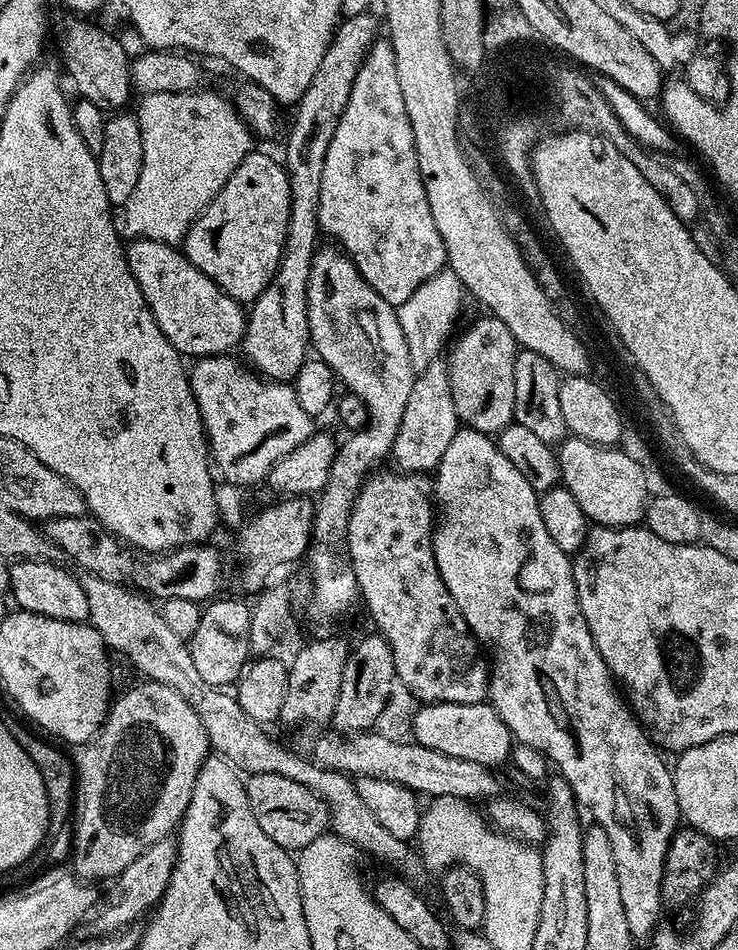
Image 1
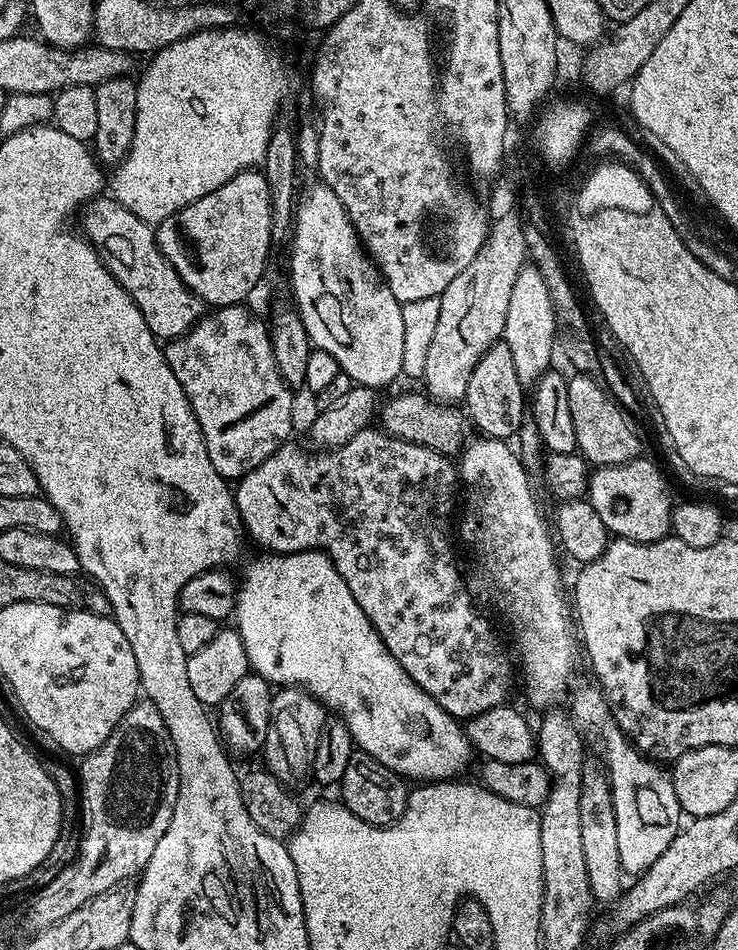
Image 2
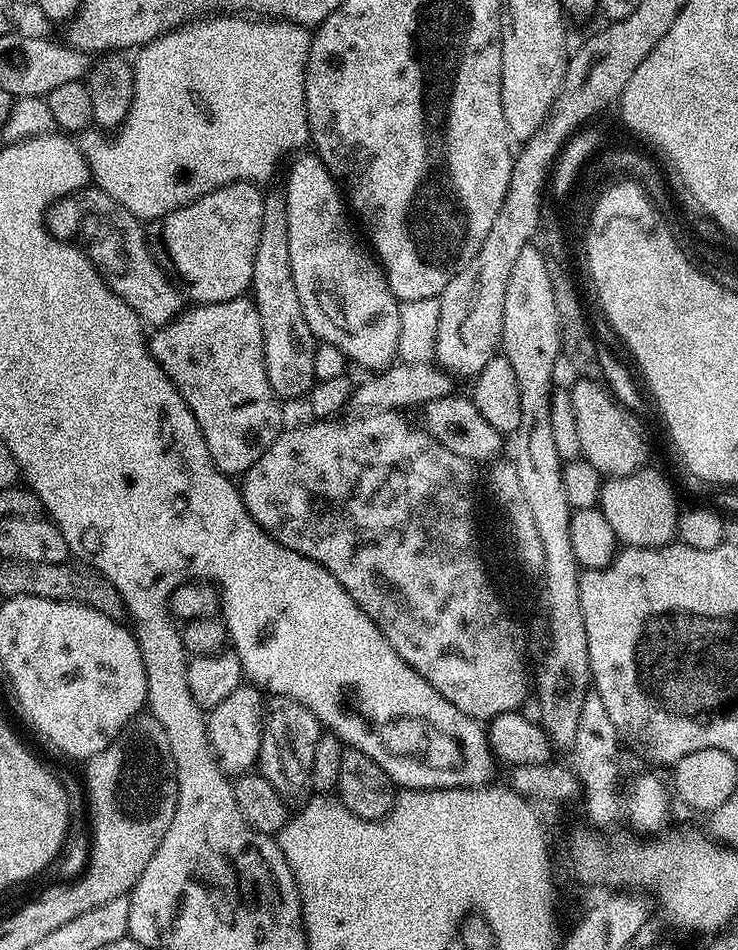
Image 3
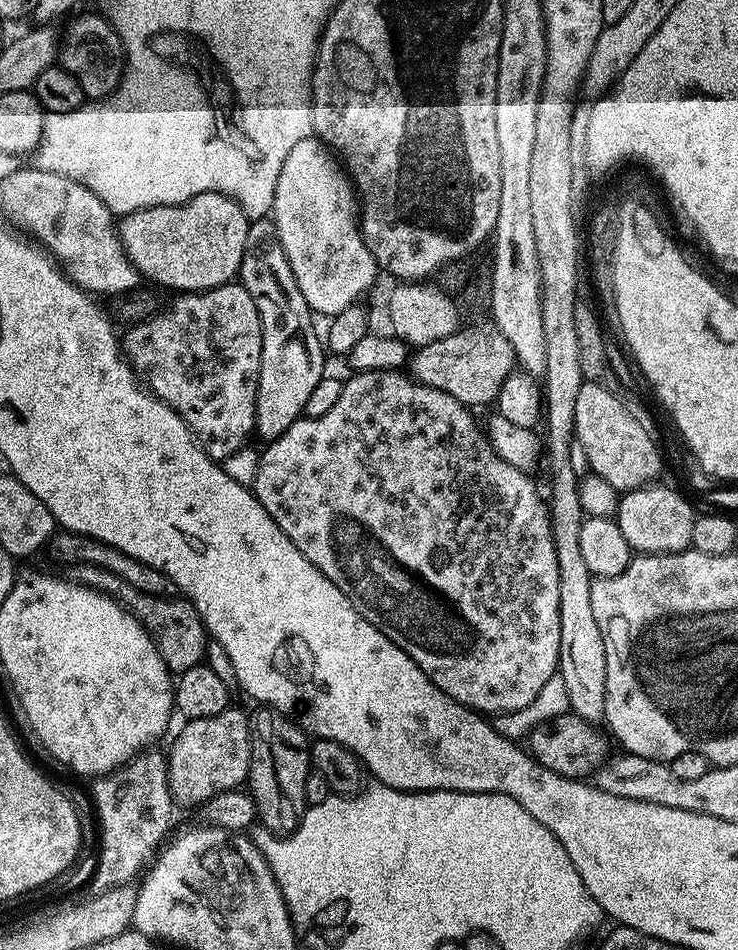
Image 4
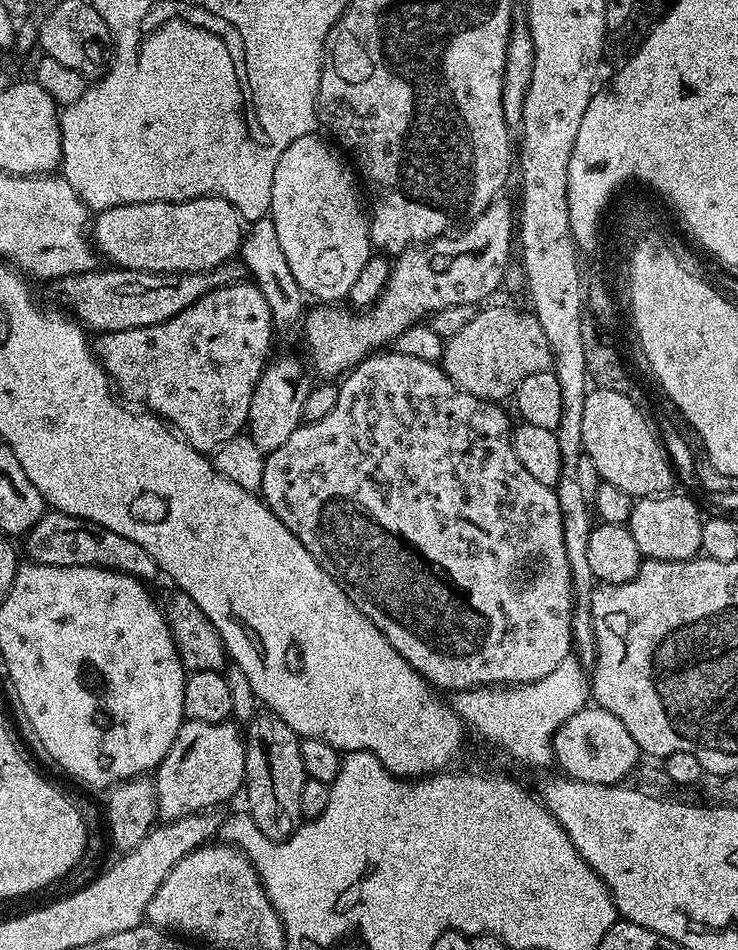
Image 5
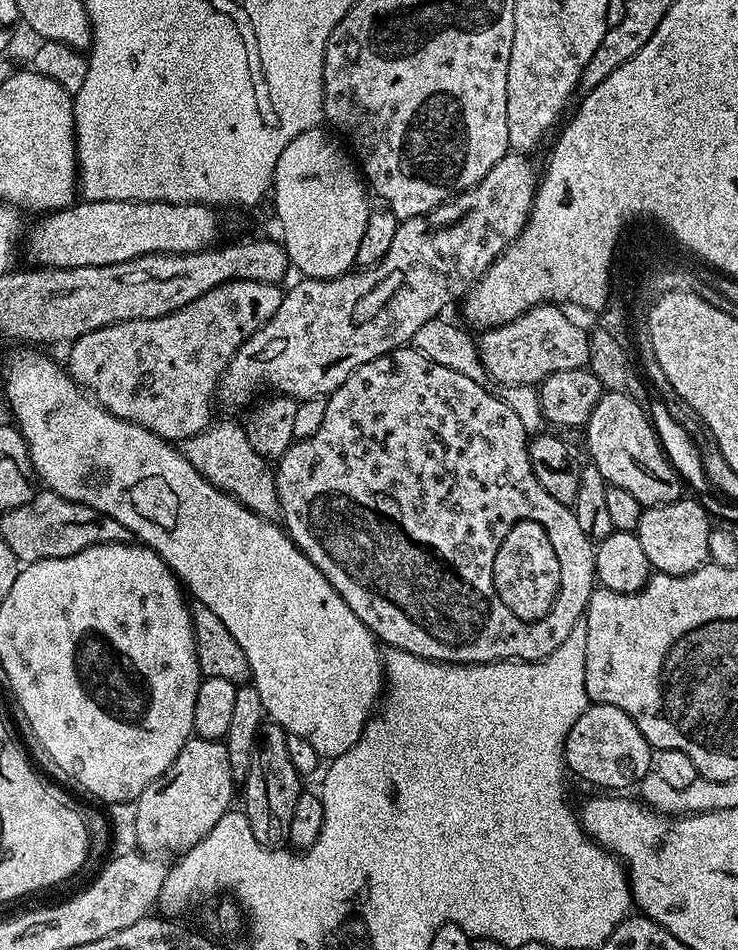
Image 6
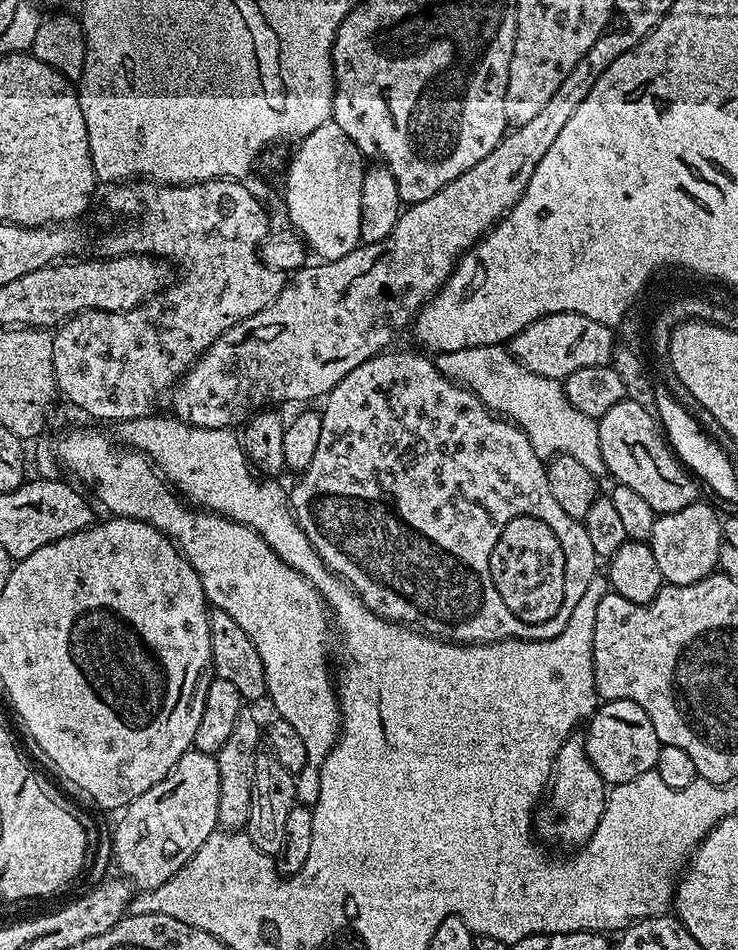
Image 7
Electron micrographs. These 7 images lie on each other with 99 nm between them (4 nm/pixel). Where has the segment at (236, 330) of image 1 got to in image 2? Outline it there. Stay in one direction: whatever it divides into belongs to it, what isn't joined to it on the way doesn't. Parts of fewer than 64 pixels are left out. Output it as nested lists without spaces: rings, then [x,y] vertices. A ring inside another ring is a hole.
[[[114,198],[97,199],[87,205],[88,232],[93,247],[110,270],[110,274],[134,298],[146,326],[161,342],[179,340],[201,323],[206,305],[196,293],[191,292],[186,282],[176,273],[172,263],[165,258],[156,241],[153,225],[130,214]]]

